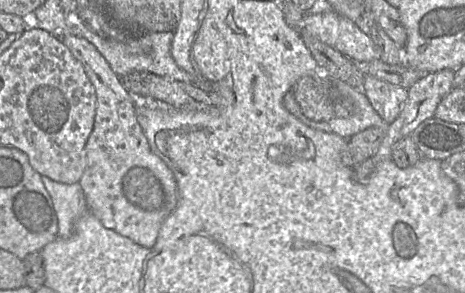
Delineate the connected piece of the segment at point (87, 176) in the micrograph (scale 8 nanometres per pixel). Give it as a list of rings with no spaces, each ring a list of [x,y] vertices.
[[[65,35],[62,43],[83,65],[94,86],[97,106],[93,130],[85,146],[86,165],[79,184],[87,209],[105,228],[151,248],[163,221],[175,210],[178,188],[172,171],[152,152],[137,120],[136,101],[100,52],[86,39]]]

